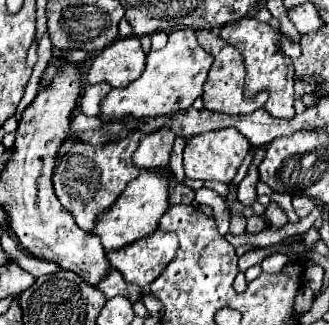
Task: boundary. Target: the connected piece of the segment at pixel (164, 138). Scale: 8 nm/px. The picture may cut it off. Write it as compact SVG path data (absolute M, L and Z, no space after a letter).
M166 128L146 134L140 140L138 150L134 152L134 166L140 170L156 170L156 168L168 168L170 166L170 154L174 146L174 134Z

